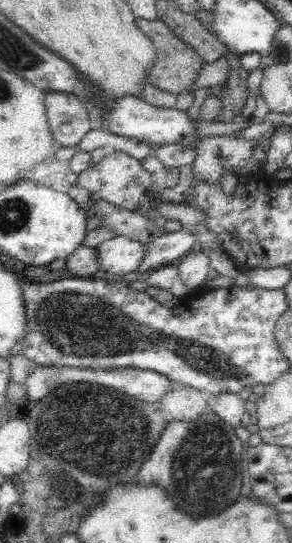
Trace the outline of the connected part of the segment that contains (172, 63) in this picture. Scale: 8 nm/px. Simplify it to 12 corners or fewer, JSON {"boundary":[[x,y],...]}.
{"boundary":[[136,18],[157,49],[149,82],[195,92],[200,55],[163,21]]}

